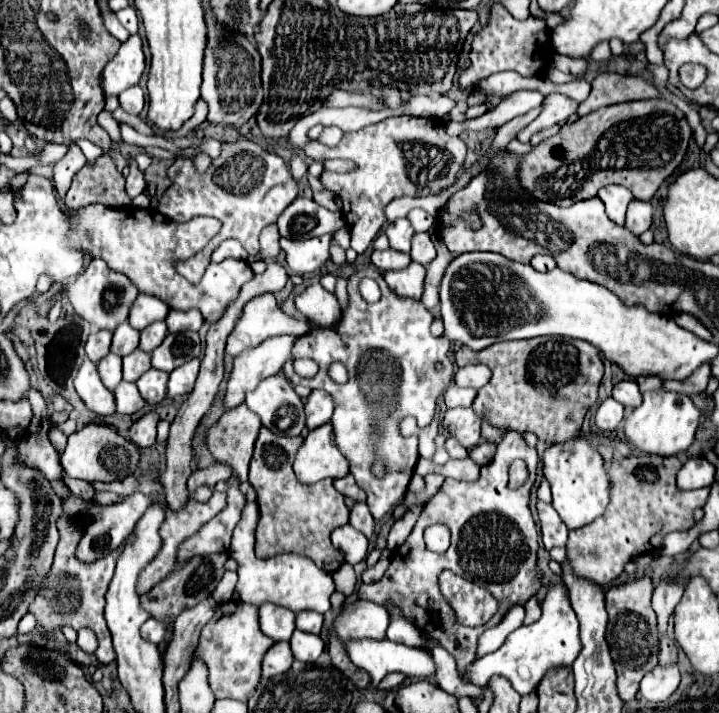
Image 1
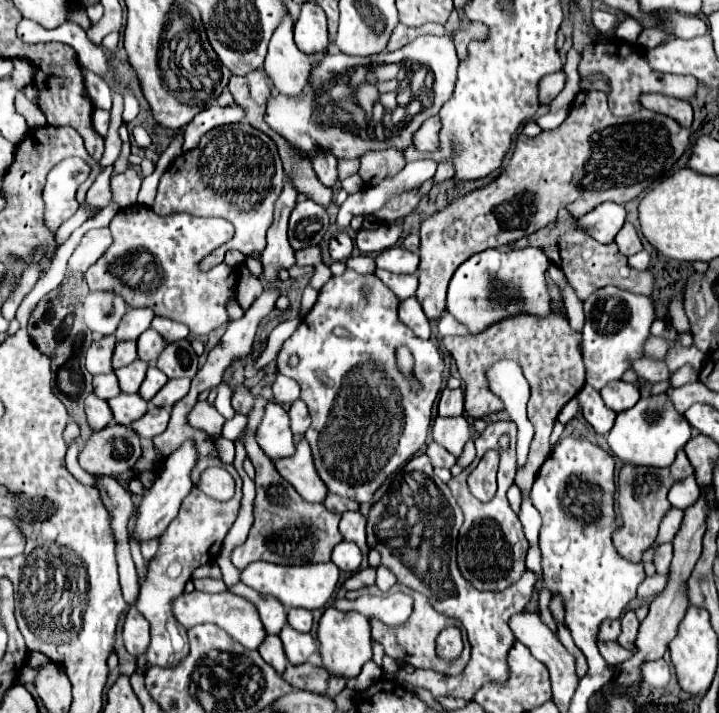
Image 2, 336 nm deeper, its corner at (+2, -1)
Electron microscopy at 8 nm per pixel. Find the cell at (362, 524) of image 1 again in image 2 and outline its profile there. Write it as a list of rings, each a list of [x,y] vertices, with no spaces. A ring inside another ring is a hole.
[[[345,511],[341,515],[341,535],[345,541],[353,541],[359,545],[361,551],[367,551],[367,541],[365,541],[365,517],[359,511]]]

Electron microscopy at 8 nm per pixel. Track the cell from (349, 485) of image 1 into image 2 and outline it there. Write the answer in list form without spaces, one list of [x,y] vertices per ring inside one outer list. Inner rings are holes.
[[[329,493],[327,499],[323,501],[323,505],[331,511],[331,513],[345,513],[345,511],[359,511],[359,503],[355,503],[353,499],[345,499],[341,495],[333,495]]]

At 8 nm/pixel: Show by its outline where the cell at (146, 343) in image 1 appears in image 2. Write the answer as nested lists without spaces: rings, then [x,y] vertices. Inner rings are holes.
[[[147,329],[145,333],[141,333],[141,337],[137,339],[137,347],[139,347],[139,359],[145,363],[155,363],[159,353],[165,347],[165,341],[159,333],[155,333],[153,329]]]

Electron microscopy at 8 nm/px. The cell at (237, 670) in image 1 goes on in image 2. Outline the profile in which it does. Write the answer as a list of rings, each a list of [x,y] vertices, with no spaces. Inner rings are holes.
[[[197,590],[191,593],[183,593],[177,599],[173,599],[171,609],[175,613],[175,619],[185,629],[191,629],[191,627],[195,627],[199,623],[215,623],[221,629],[225,629],[233,639],[237,639],[239,643],[243,643],[243,647],[247,647],[247,649],[257,649],[259,643],[263,643],[263,639],[267,635],[263,631],[263,625],[261,625],[259,613],[255,611],[255,605],[249,603],[245,597],[233,595],[229,591],[217,593],[217,595],[207,595],[207,593]]]

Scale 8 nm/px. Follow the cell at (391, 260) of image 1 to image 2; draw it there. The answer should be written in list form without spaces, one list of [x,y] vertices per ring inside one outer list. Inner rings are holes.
[[[377,269],[375,275],[399,297],[399,301],[413,297],[417,291],[417,275],[395,275],[381,269]]]

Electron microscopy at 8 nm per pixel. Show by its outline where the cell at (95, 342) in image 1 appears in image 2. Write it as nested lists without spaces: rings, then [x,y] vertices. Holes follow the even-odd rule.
[[[113,335],[101,337],[97,341],[91,343],[91,347],[87,349],[87,371],[91,375],[99,375],[99,373],[111,373],[111,355],[113,355],[113,347],[115,347],[117,339]]]

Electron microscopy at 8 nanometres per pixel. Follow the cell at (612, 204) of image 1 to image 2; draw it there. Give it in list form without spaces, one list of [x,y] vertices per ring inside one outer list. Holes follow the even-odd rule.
[[[601,203],[591,213],[579,217],[579,229],[583,229],[599,243],[613,243],[623,223],[625,223],[625,209],[623,205],[615,203]]]

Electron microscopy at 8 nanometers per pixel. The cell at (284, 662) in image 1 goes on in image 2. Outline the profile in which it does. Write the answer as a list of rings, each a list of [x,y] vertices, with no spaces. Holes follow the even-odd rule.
[[[267,635],[265,641],[259,645],[257,651],[259,651],[259,655],[261,655],[271,667],[275,667],[277,673],[283,673],[283,671],[285,671],[287,657],[285,657],[285,651],[283,651],[283,645],[281,645],[279,635]]]

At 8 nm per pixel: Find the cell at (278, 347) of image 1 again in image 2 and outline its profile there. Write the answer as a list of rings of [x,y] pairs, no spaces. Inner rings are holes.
[[[185,443],[185,447],[181,447],[171,457],[165,459],[165,463],[161,465],[161,469],[157,471],[155,483],[147,489],[147,493],[141,499],[141,505],[137,507],[137,521],[135,521],[133,539],[137,539],[139,543],[143,543],[147,539],[159,537],[167,529],[167,525],[175,519],[181,501],[185,499],[185,495],[193,487],[191,477],[189,477],[193,465],[195,465],[195,447],[193,447],[193,443]]]

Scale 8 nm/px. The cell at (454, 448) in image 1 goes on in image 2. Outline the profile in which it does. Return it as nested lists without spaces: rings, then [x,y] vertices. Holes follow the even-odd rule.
[[[429,443],[425,455],[431,459],[433,467],[447,467],[447,469],[451,469],[451,467],[457,463],[457,459],[455,459],[447,449],[443,449],[443,447],[437,445],[437,443]]]

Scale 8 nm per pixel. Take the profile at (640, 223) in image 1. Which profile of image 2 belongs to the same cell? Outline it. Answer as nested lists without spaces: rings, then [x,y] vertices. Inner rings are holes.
[[[625,223],[625,225],[623,225],[623,229],[617,233],[615,243],[617,243],[619,251],[621,251],[623,255],[627,255],[627,257],[629,257],[629,255],[635,255],[635,253],[639,253],[639,251],[643,249],[641,239],[639,239],[639,235],[637,235],[637,231],[635,231],[635,227],[633,227],[631,223]]]

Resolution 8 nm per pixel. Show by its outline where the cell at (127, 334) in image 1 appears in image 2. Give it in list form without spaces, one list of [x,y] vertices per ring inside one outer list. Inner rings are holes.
[[[119,341],[113,353],[113,369],[125,367],[137,359],[137,343],[135,341]]]

